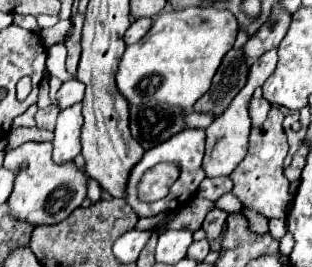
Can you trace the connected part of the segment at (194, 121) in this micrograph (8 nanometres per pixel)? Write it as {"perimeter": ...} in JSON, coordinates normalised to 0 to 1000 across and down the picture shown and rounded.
{"perimeter":[[[625,416],[599,431],[599,476],[644,476],[644,483],[663,483],[663,476],[676,468],[676,453],[683,453],[683,431],[651,438],[644,423],[625,423]]]}

